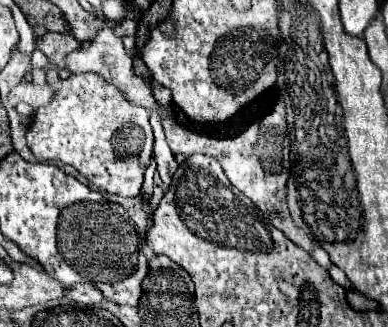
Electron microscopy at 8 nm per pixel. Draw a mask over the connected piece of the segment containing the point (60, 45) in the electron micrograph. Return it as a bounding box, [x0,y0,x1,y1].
[35,32,81,68]

